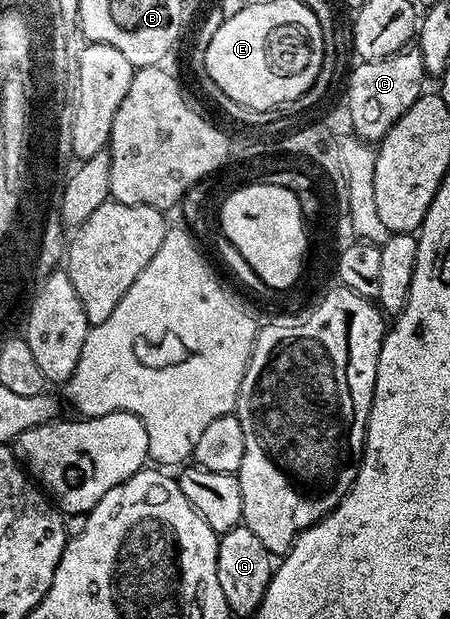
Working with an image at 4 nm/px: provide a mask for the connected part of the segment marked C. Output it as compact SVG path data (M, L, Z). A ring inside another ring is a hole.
M407 46L395 56L383 60L358 62L350 72L350 81L346 84L344 101L351 111L353 135L367 142L381 142L392 130L396 121L405 114L408 106L424 95L422 79L427 79L422 55L417 47Z

